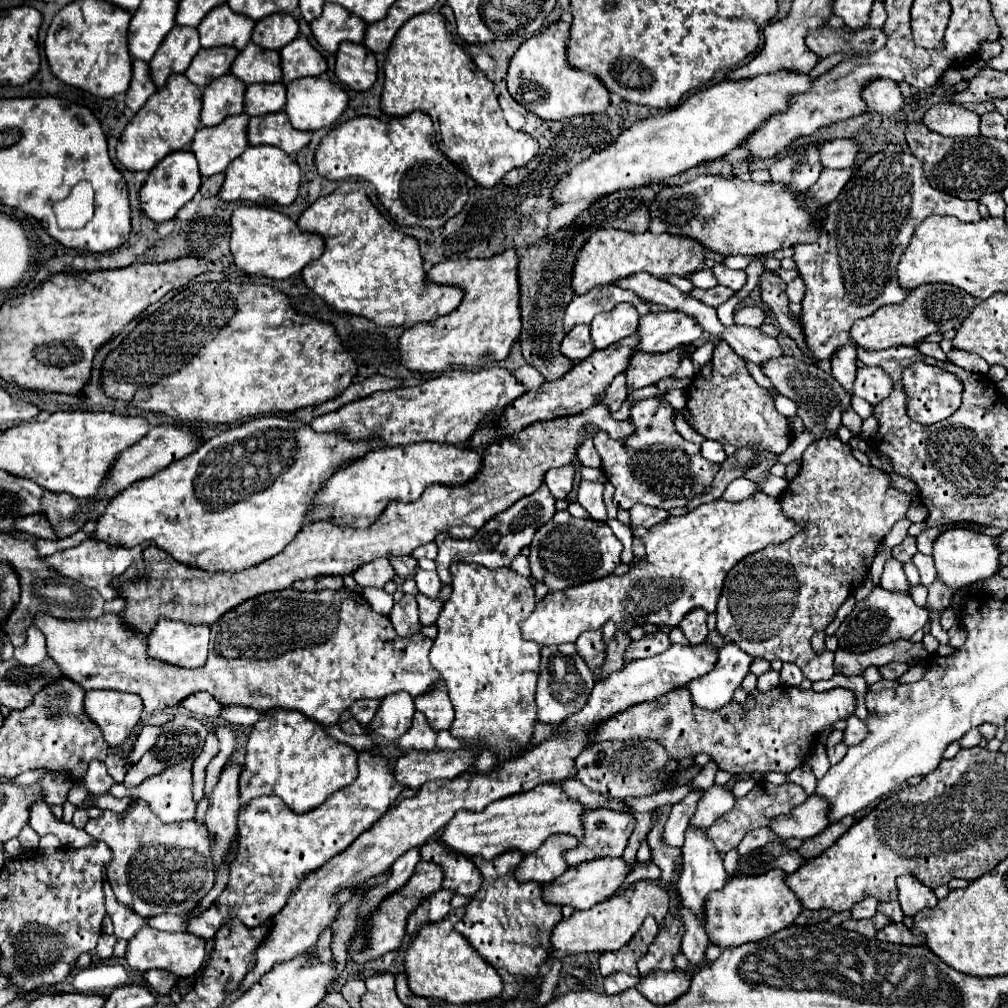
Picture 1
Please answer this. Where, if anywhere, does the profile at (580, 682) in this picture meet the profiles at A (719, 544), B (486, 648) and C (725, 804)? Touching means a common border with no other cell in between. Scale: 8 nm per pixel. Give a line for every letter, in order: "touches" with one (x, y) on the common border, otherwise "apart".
A: touches (557, 644)
B: touches (537, 683)
C: apart

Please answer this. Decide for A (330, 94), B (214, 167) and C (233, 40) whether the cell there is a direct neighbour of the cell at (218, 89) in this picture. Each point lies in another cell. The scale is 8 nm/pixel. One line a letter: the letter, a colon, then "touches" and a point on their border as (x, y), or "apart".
A: apart
B: touches (221, 121)
C: apart

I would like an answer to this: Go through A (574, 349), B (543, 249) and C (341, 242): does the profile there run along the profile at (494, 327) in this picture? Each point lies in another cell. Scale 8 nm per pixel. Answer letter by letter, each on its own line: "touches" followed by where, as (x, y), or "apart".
A: apart
B: touches (519, 297)
C: touches (444, 285)

